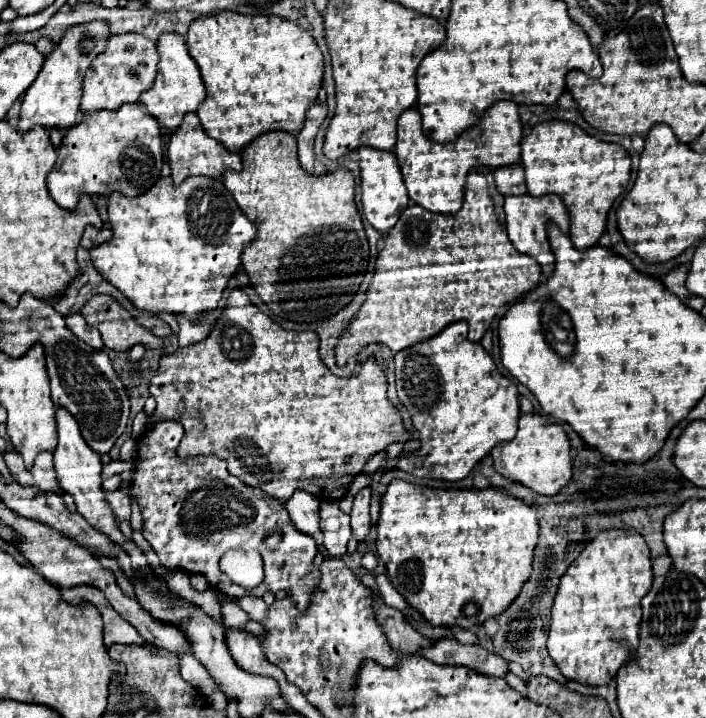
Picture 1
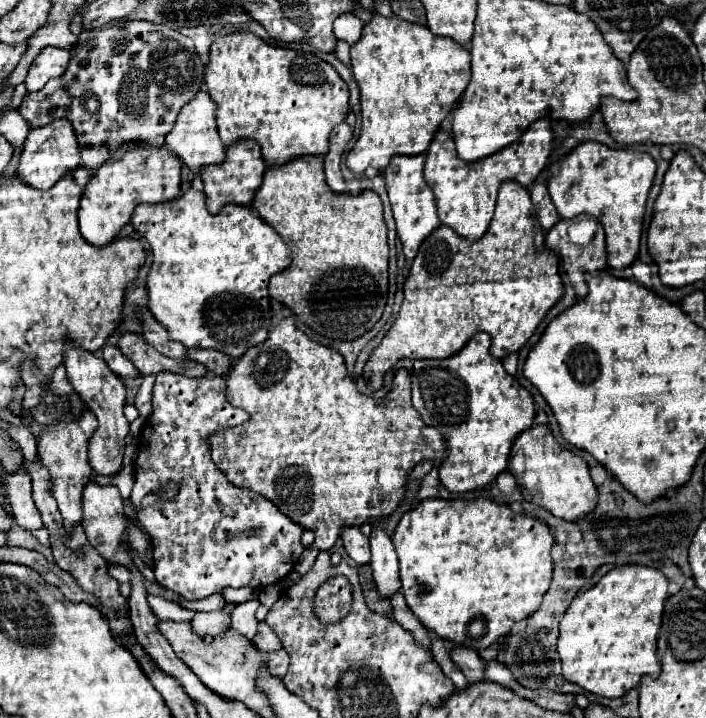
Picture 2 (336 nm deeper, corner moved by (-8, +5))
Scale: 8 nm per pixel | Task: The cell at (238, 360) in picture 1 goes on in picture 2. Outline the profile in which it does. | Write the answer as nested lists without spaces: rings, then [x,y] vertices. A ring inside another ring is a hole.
[[[284,318],[280,320],[280,324],[276,328],[270,330],[270,336],[264,344],[260,346],[254,346],[248,350],[248,354],[244,354],[244,358],[238,358],[236,364],[232,366],[230,374],[226,376],[226,382],[228,382],[228,402],[232,406],[238,406],[242,410],[246,410],[250,414],[250,420],[242,426],[236,426],[236,428],[230,428],[230,430],[220,430],[216,432],[212,438],[210,438],[210,446],[212,446],[212,460],[214,464],[228,476],[228,480],[238,486],[238,488],[248,488],[248,490],[254,490],[258,494],[262,494],[264,498],[268,498],[270,502],[274,502],[276,508],[282,510],[282,514],[286,514],[292,522],[304,526],[304,530],[312,530],[316,534],[316,540],[312,546],[308,546],[298,564],[296,564],[296,572],[298,574],[306,574],[312,566],[314,566],[314,560],[320,552],[326,552],[334,546],[334,542],[338,540],[340,536],[340,530],[344,526],[362,526],[364,522],[368,520],[380,520],[380,518],[388,518],[398,506],[400,502],[404,500],[406,496],[406,482],[408,482],[408,474],[414,470],[416,464],[424,462],[424,460],[432,460],[436,456],[440,456],[446,446],[444,446],[444,440],[440,436],[440,432],[436,428],[430,428],[422,422],[420,414],[414,410],[412,406],[412,398],[410,398],[410,374],[406,370],[400,370],[394,378],[394,388],[392,392],[388,392],[388,398],[378,404],[376,400],[364,396],[362,392],[358,392],[356,388],[356,382],[354,378],[350,376],[348,378],[348,372],[346,372],[346,366],[344,366],[344,358],[334,350],[334,348],[328,348],[328,346],[322,346],[314,340],[310,340],[304,332],[300,332],[296,328],[296,324],[292,322],[292,318]]]

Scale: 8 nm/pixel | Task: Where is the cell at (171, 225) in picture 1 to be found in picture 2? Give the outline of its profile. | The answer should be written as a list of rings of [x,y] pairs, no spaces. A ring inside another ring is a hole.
[[[190,188],[188,192],[184,192],[178,200],[172,202],[164,202],[164,204],[140,204],[134,214],[132,214],[132,226],[136,232],[140,232],[152,246],[152,254],[154,254],[154,264],[150,268],[148,274],[148,296],[150,296],[150,310],[154,314],[154,318],[168,330],[170,338],[176,342],[182,342],[186,348],[208,348],[208,350],[218,350],[230,358],[240,358],[248,348],[262,344],[268,338],[268,332],[272,330],[272,322],[270,322],[270,296],[268,296],[268,282],[274,274],[280,274],[282,270],[286,270],[290,266],[290,252],[288,246],[284,244],[284,240],[276,234],[276,230],[272,226],[268,226],[266,222],[262,222],[260,216],[256,216],[252,212],[252,208],[244,208],[244,206],[224,206],[224,210],[220,214],[210,214],[206,208],[206,196],[194,188]]]

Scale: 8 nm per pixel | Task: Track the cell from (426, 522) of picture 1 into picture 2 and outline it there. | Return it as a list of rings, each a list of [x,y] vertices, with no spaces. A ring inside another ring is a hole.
[[[428,498],[424,502],[420,502],[416,508],[408,510],[402,520],[398,522],[396,526],[396,532],[392,536],[392,542],[394,542],[394,548],[396,548],[396,554],[398,554],[398,560],[400,560],[400,578],[402,578],[402,592],[404,592],[404,598],[406,598],[406,604],[408,608],[416,614],[416,618],[422,622],[422,626],[426,630],[430,630],[434,636],[442,638],[442,640],[448,640],[448,642],[454,642],[454,644],[460,644],[464,648],[472,648],[472,650],[482,650],[482,648],[488,648],[492,646],[494,642],[498,642],[500,638],[508,636],[514,622],[518,620],[524,620],[528,618],[530,614],[534,614],[544,598],[544,594],[548,592],[548,586],[552,582],[552,570],[554,570],[554,564],[552,564],[552,558],[550,558],[550,550],[552,550],[552,544],[554,544],[554,536],[548,528],[548,524],[536,520],[536,518],[528,518],[524,514],[514,514],[510,510],[508,504],[498,504],[490,498],[480,498],[480,500],[440,500],[440,498]]]

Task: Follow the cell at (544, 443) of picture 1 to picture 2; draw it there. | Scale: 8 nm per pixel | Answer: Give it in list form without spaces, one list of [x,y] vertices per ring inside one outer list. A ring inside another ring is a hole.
[[[534,424],[526,432],[522,432],[512,446],[511,455],[516,455],[519,451],[523,452],[526,460],[522,491],[520,491],[525,501],[532,502],[548,510],[556,518],[562,518],[568,522],[582,520],[596,508],[598,492],[588,474],[588,464],[574,452],[562,448],[552,436],[548,426]]]

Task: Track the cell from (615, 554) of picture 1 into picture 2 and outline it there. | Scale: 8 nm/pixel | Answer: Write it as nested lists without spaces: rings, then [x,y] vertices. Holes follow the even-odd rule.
[[[622,566],[616,570],[610,570],[592,590],[580,592],[572,606],[566,610],[562,622],[560,622],[560,638],[558,638],[558,656],[562,662],[562,676],[584,688],[586,692],[604,696],[604,698],[620,698],[632,688],[640,684],[640,678],[644,674],[656,678],[660,674],[660,662],[656,658],[656,640],[658,630],[662,624],[662,612],[664,612],[664,600],[668,598],[668,578],[648,566]]]

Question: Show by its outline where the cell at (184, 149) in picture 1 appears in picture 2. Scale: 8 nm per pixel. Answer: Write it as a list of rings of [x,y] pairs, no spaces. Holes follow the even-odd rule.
[[[240,140],[226,150],[226,160],[220,166],[204,168],[200,178],[204,182],[204,194],[208,196],[208,210],[220,214],[226,204],[250,206],[256,190],[262,186],[262,176],[266,172],[266,162],[262,158],[260,146],[254,140]]]

